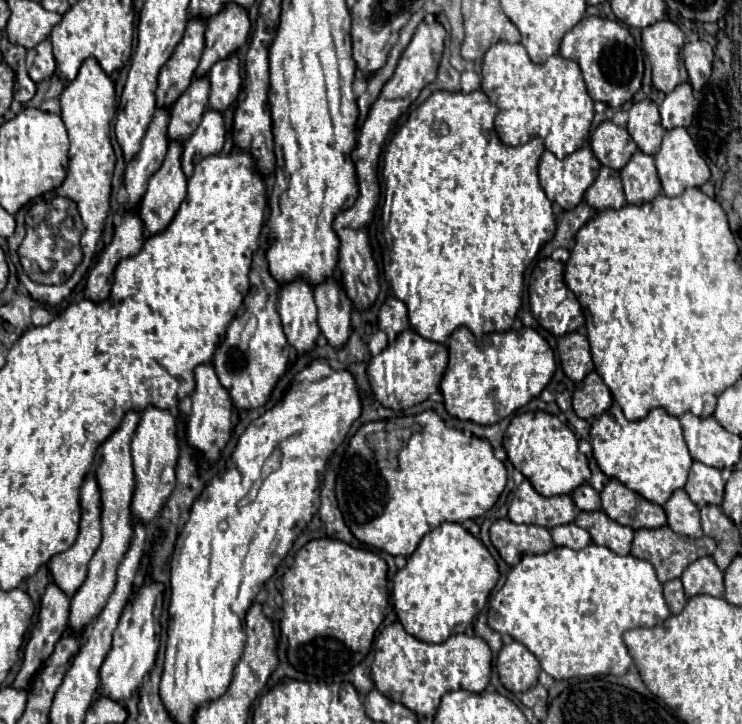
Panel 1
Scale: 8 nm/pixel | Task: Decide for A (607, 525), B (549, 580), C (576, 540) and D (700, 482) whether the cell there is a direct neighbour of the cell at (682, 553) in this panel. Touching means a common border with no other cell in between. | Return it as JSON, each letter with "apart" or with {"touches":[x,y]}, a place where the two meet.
{"A":{"touches":[632,541]},"B":{"touches":[650,563]},"C":"apart","D":"apart"}

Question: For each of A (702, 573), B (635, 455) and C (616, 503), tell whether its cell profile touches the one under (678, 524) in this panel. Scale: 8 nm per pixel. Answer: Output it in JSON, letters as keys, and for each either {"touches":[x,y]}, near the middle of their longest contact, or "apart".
{"A":"apart","B":{"touches":[671,495]},"C":{"touches":[665,515]}}

